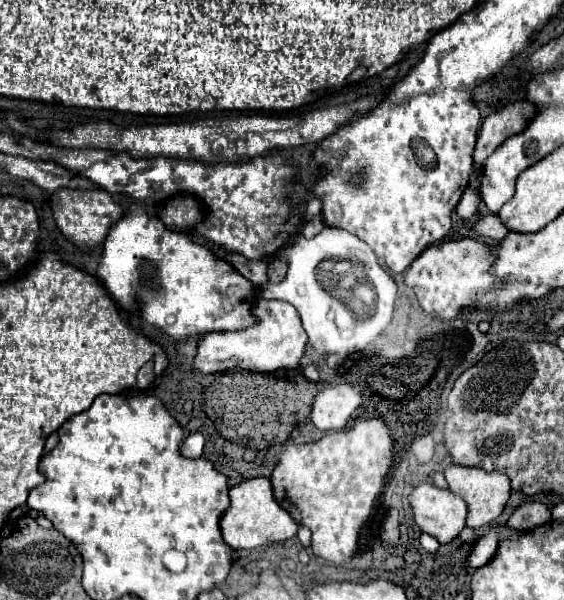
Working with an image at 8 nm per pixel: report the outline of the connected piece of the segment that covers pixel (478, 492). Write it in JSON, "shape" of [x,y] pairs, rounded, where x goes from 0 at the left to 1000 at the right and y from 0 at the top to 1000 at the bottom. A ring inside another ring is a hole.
{"shape":[[[800,772],[789,785],[785,785],[793,805],[796,805],[796,815],[810,825],[817,825],[828,842],[832,842],[832,862],[828,862],[828,875],[839,878],[839,882],[849,882],[856,875],[867,875],[874,872],[895,848],[899,835],[902,835],[902,825],[906,825],[906,805],[902,805],[902,795],[892,792],[892,788],[867,788],[860,782],[849,782],[849,778],[821,778],[821,775],[807,775]]]}

